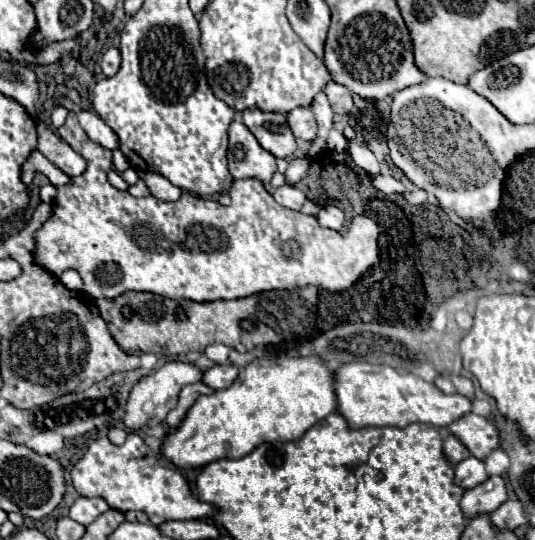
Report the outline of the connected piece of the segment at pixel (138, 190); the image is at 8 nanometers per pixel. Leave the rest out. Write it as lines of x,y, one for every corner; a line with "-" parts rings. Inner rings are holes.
135,168
135,171
139,175
139,182
137,182
135,186
129,186
129,194
131,194
131,196
137,196
137,198
147,196
147,194
149,194
149,188
147,188
147,184
145,184
145,180
143,180
144,172
137,168

